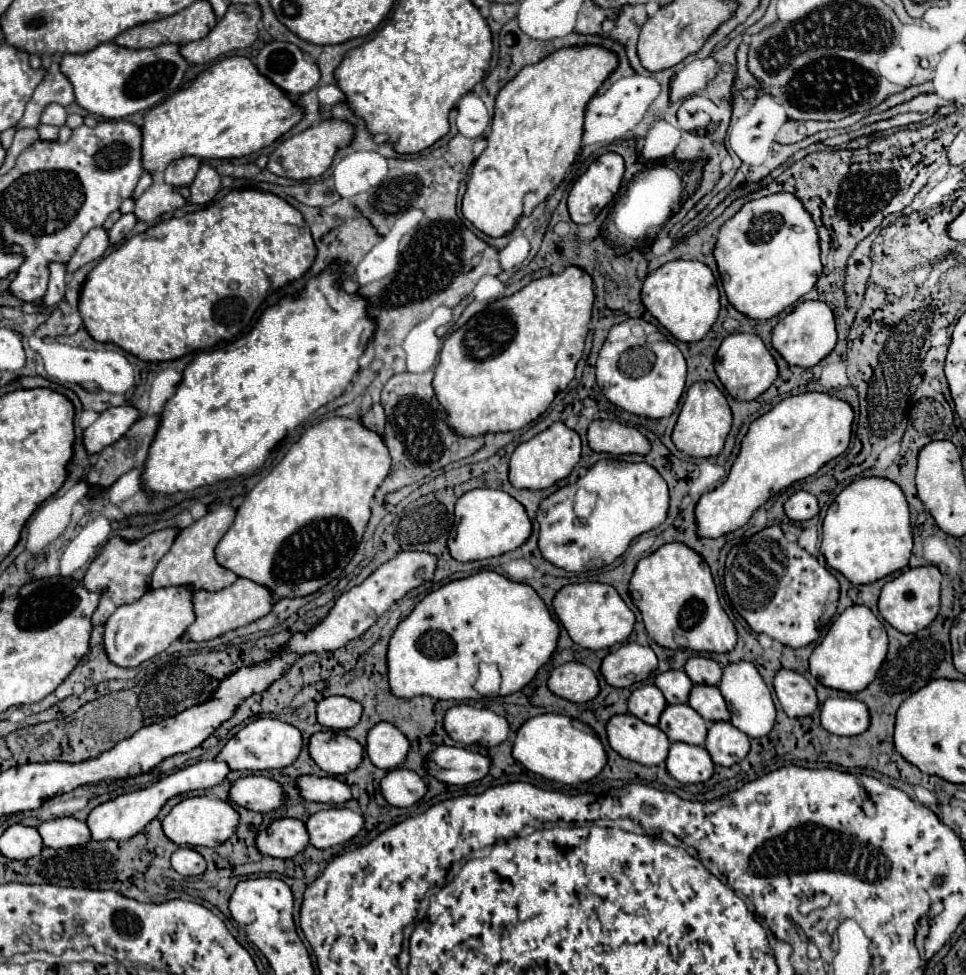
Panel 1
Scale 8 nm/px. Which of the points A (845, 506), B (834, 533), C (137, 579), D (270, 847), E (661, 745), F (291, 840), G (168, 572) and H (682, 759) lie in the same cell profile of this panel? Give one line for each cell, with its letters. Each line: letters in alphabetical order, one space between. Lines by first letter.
A B
C
D F
E
G
H

